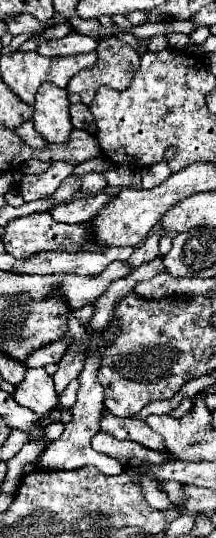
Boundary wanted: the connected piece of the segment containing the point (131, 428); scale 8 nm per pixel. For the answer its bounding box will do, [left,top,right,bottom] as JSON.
[99,409,165,451]

